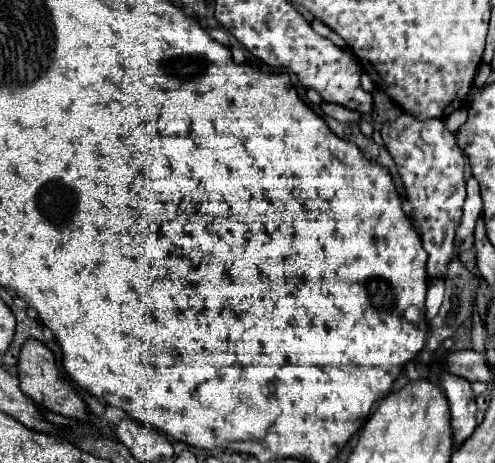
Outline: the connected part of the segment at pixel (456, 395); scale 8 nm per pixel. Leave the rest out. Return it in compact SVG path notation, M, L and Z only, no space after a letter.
M444 374L440 384L448 396L452 408L452 430L456 446L462 444L476 428L476 402L472 394L472 386L466 378Z

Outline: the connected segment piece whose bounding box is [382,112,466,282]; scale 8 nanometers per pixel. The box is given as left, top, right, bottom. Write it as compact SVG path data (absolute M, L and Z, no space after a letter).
M404 112L396 122L382 126L382 140L396 162L406 198L412 204L412 224L428 252L428 280L434 282L436 278L444 278L448 264L454 260L454 238L466 200L464 154L458 148L456 136L448 132L444 122L438 118L418 120Z

